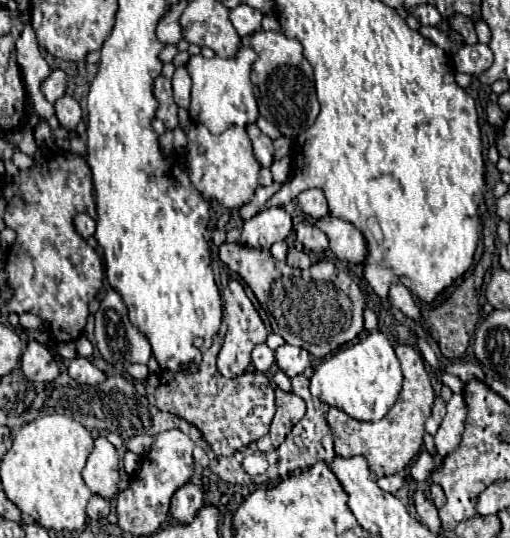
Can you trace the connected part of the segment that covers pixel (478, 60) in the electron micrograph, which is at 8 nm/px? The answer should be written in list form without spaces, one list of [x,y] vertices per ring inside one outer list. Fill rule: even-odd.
[[[465,44],[453,56],[453,64],[457,72],[479,76],[493,64],[493,54],[485,44],[473,44],[473,46]]]

